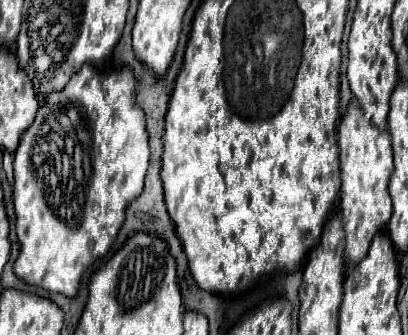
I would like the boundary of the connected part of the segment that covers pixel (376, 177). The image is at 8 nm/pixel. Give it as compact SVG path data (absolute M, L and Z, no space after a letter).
M352 97L346 115L338 123L338 149L340 149L340 211L346 237L346 259L356 265L368 253L370 241L380 227L384 227L392 215L392 201L388 193L388 181L392 175L392 143L390 133L374 125L374 121Z

